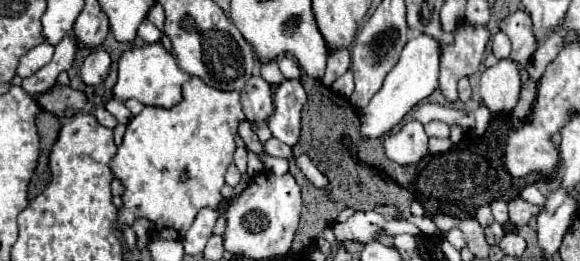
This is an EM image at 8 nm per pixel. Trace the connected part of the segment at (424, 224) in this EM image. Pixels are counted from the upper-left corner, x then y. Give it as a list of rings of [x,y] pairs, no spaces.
[[[409,214],[407,218],[405,218],[407,222],[413,222],[421,232],[425,232],[425,234],[439,234],[439,230],[435,228],[435,224],[431,222],[431,218],[427,218],[427,216],[413,216],[413,214]]]

